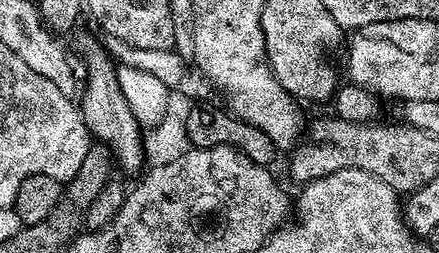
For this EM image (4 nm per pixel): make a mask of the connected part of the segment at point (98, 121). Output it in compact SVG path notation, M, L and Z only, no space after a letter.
M94 45L86 53L86 65L84 61L84 92L81 94L80 108L82 118L90 136L95 142L105 142L113 153L113 160L120 170L127 169L134 173L144 165L143 136L144 130L138 124L136 115L132 113L132 107L128 107L128 99L120 91L118 82L118 69L109 52L98 45Z

